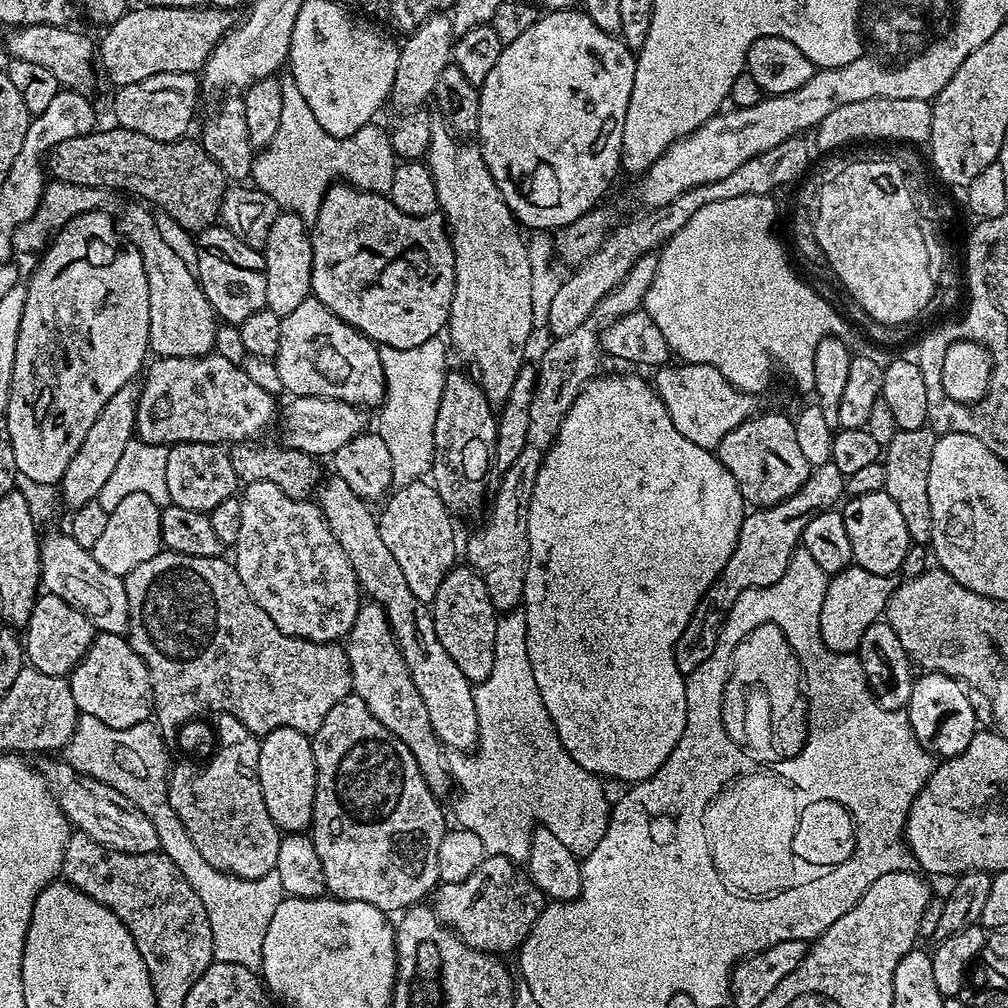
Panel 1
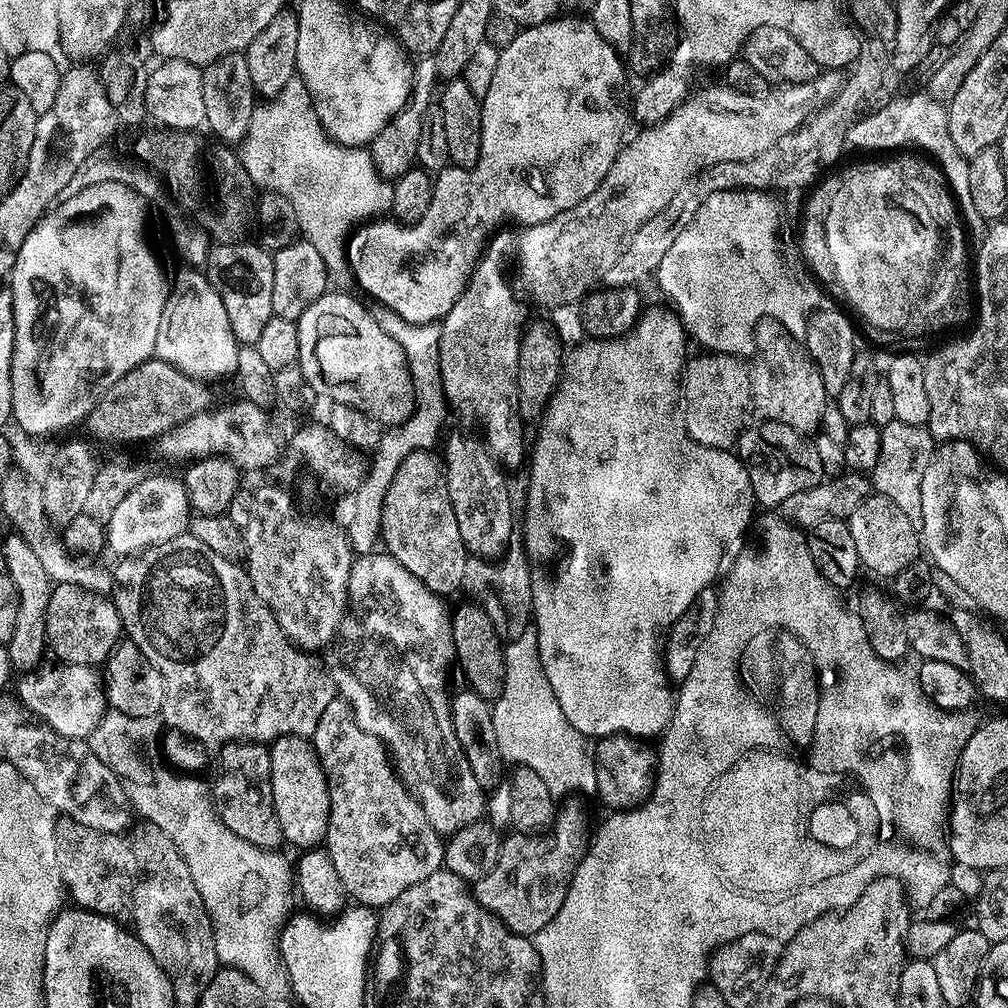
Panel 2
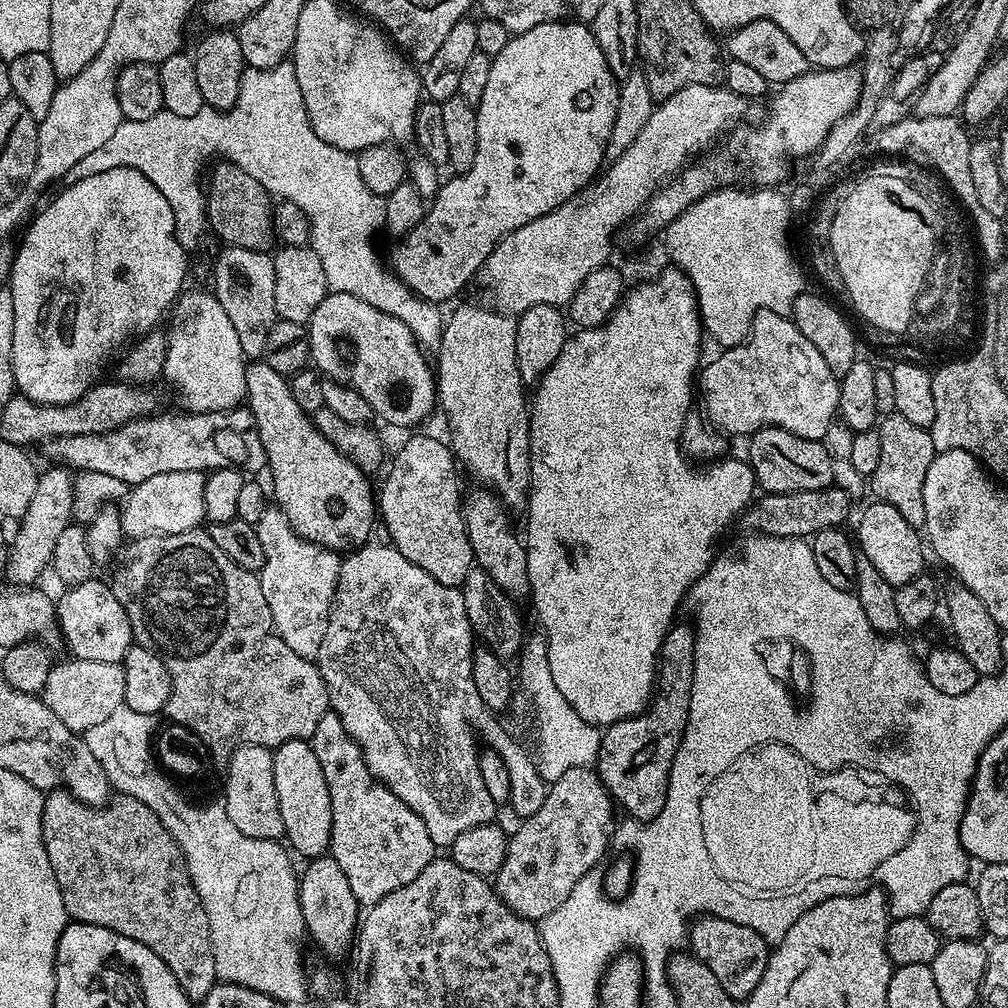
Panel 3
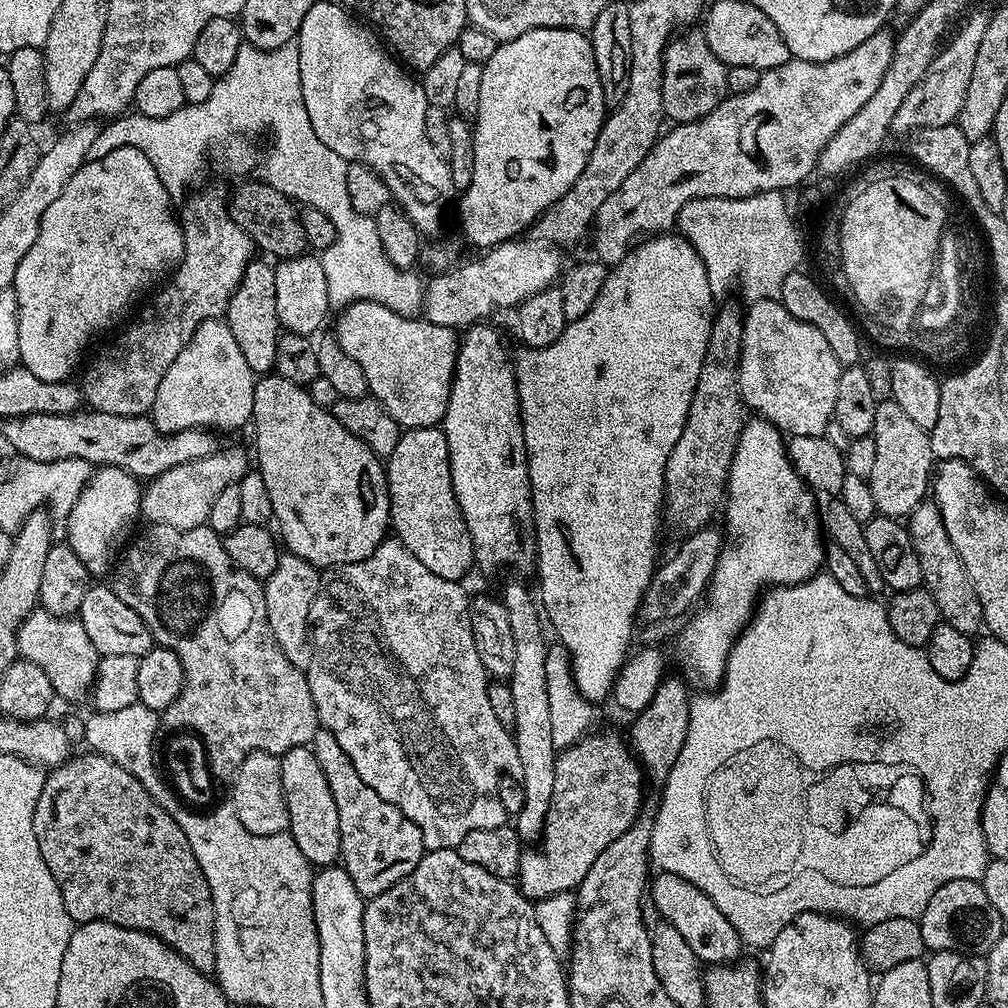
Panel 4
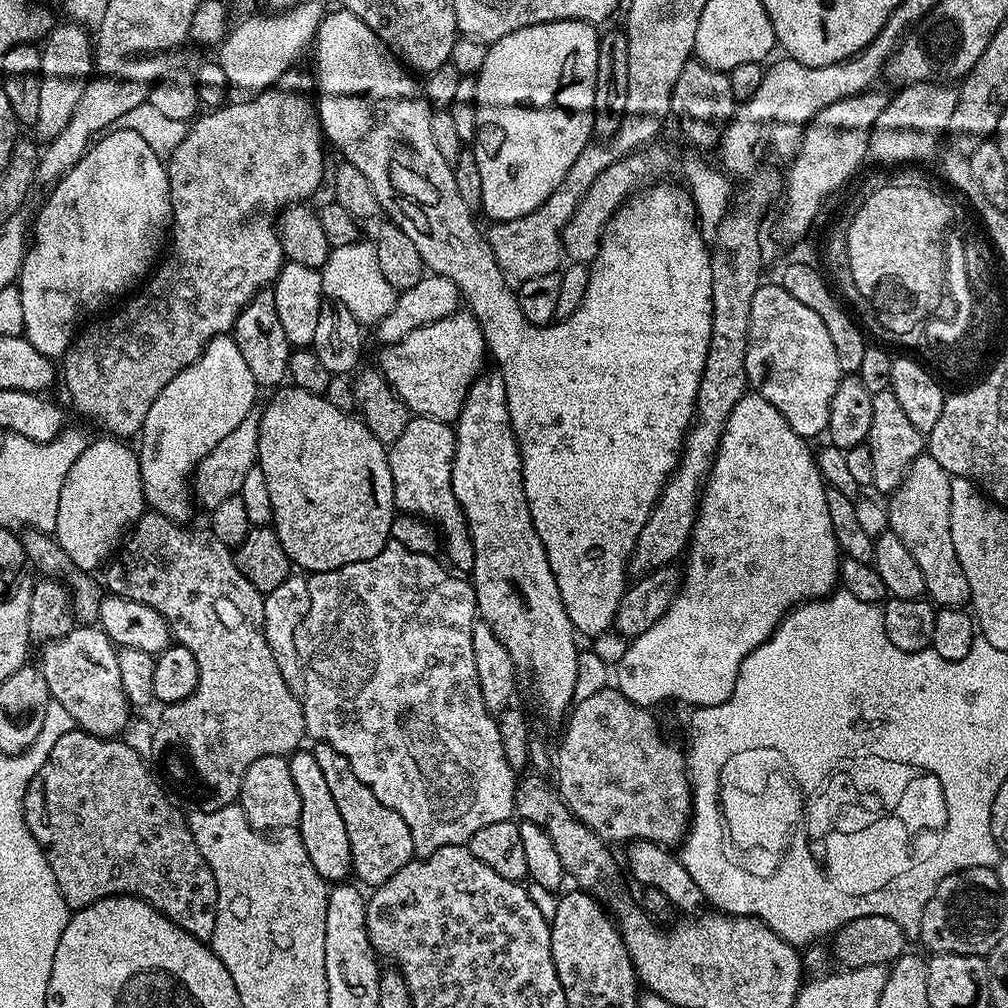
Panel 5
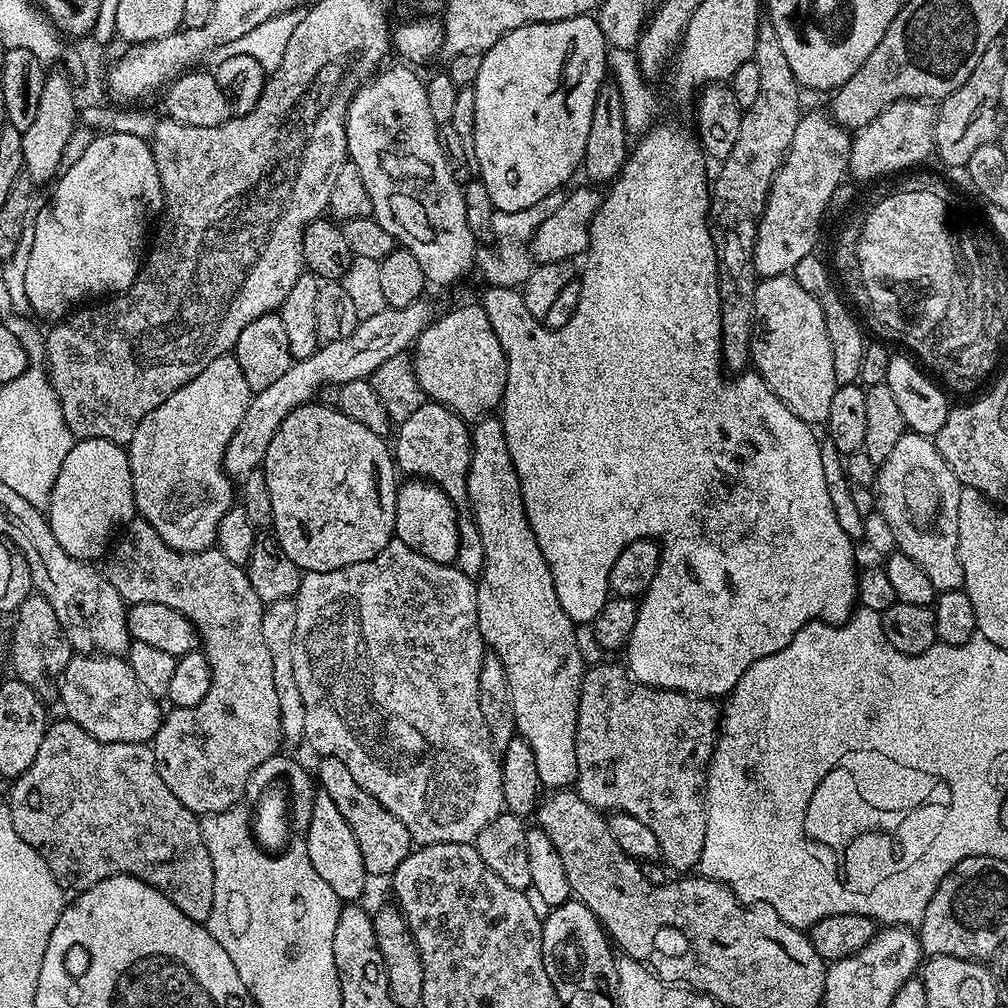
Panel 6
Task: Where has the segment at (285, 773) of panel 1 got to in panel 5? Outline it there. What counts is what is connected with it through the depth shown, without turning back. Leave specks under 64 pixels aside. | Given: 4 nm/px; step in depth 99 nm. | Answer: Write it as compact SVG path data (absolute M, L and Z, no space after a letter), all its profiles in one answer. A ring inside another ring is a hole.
M297 750L287 757L287 761L290 766L290 778L294 780L294 786L298 788L298 798L302 800L302 812L298 825L302 846L306 846L306 854L310 854L310 862L314 862L314 870L318 870L323 880L347 881L352 872L350 837L346 834L342 813L338 811L334 797L330 795L322 769L318 766L311 750Z

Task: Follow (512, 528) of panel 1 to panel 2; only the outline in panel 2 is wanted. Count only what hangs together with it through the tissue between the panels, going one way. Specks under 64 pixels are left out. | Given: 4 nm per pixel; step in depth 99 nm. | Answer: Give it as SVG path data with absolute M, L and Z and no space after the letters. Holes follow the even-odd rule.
M509 547L506 560L512 564L500 564L504 562L489 562L479 558L469 559L462 588L473 596L469 597L490 618L501 641L511 642L521 639L527 633L524 631L527 628L529 631L530 628L530 576L526 571L526 553L523 547Z

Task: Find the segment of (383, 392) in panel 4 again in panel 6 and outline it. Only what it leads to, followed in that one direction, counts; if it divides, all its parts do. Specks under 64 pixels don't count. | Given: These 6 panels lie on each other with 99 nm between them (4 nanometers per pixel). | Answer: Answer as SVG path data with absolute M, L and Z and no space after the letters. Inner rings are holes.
M479 303L464 304L445 316L437 315L415 342L414 363L425 397L446 406L466 422L487 417L504 403L506 354Z

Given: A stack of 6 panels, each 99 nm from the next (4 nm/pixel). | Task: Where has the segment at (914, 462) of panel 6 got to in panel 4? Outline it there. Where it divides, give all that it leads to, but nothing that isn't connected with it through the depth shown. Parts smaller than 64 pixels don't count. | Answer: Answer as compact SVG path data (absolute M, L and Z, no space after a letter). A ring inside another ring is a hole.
M934 502L920 504L906 518L906 527L918 554L918 566L922 566L922 587L934 598L940 620L954 626L954 630L962 630L962 634L975 637L976 631L984 628L982 602L978 602L974 582L970 582L970 574L966 574L962 558L958 558L958 550L954 550L950 534L946 534L946 526L942 522L938 506Z

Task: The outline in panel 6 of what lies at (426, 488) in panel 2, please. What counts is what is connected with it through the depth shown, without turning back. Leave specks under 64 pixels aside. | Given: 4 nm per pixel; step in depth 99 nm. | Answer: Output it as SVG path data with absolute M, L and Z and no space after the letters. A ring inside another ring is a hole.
M425 402L410 414L410 418L399 421L394 442L395 466L405 477L427 480L436 484L450 498L456 507L456 521L460 545L456 555L455 567L462 574L479 578L484 569L484 551L482 534L474 522L468 493L468 471L472 457L472 433L463 418L451 412L446 406L435 402ZM405 472L405 473L404 473Z

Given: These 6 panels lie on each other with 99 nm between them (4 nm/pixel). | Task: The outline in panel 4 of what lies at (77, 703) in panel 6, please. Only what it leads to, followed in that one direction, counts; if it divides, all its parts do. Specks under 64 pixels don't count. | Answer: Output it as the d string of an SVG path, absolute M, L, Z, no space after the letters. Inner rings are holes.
M37 608L20 623L16 646L17 653L23 659L42 667L53 693L59 699L72 702L85 699L95 684L99 656L78 618L56 616Z

